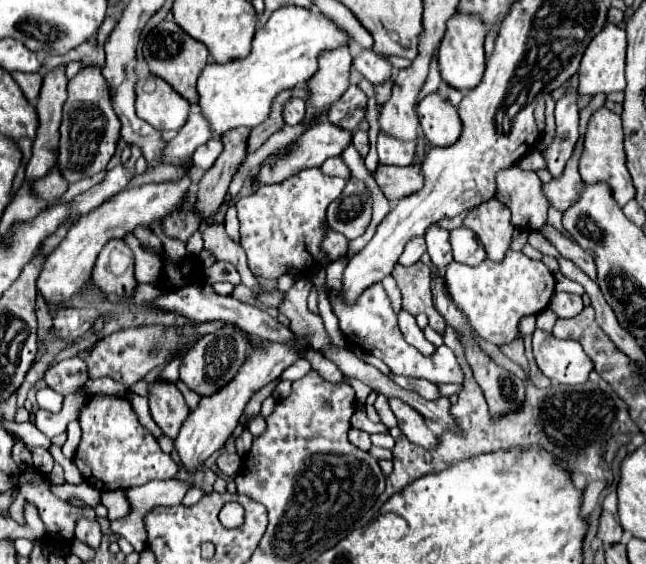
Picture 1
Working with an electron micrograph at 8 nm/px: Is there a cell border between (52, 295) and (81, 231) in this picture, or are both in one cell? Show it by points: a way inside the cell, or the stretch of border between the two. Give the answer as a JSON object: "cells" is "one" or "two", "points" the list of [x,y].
{"cells":"one","points":[[73,247]]}

